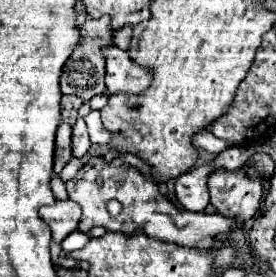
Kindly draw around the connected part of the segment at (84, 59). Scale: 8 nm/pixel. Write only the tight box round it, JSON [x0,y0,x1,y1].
[60,16,112,102]

